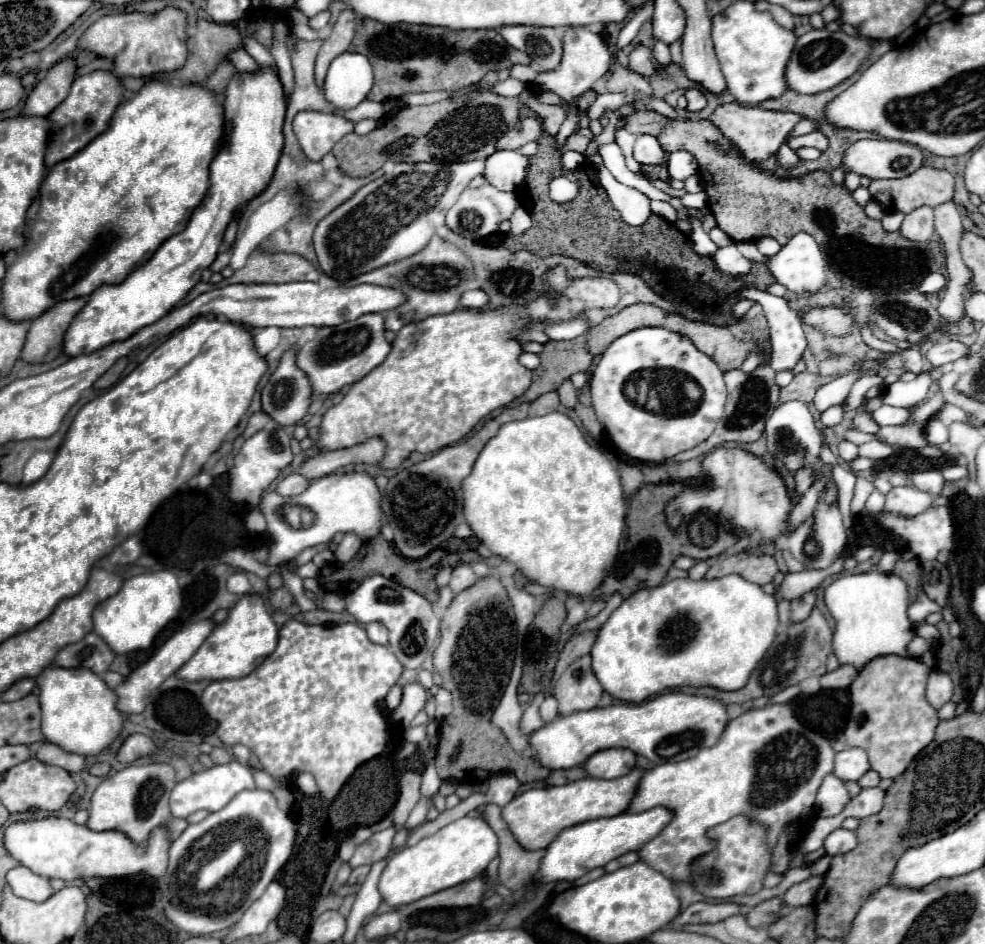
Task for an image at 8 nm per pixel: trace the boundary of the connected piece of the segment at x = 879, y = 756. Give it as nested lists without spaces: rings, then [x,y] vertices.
[[[881,655],[871,659],[849,687],[851,717],[845,729],[845,741],[851,747],[865,749],[871,769],[881,777],[899,777],[917,753],[933,741],[939,717],[925,697],[929,673],[931,669],[915,657]]]

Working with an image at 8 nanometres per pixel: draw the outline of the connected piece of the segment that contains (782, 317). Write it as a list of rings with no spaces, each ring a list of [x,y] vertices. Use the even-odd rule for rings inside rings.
[[[749,285],[741,291],[743,297],[759,303],[767,317],[769,327],[769,345],[771,345],[771,367],[775,371],[793,369],[807,349],[807,339],[803,323],[797,313],[787,305],[785,299],[759,291]]]

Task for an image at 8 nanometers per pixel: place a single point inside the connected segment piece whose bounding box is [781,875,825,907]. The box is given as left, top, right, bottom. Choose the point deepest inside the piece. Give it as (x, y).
(803, 893)

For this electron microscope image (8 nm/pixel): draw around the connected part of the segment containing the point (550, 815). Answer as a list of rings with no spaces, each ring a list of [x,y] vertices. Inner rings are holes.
[[[633,767],[627,775],[617,777],[617,779],[585,777],[585,779],[569,781],[565,785],[529,789],[529,791],[513,797],[503,807],[503,819],[507,821],[509,829],[513,831],[513,835],[525,849],[529,849],[529,851],[545,849],[563,829],[571,827],[571,825],[623,813],[631,805],[631,799],[635,797],[641,777],[643,777],[643,769]],[[547,837],[549,837],[549,841],[547,841]]]

